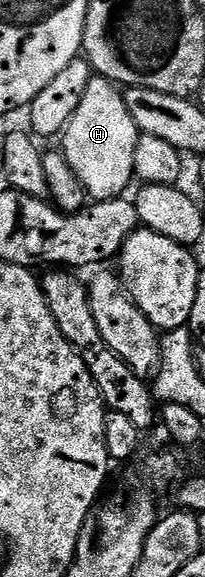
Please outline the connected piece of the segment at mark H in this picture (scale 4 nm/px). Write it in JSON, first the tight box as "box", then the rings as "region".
{"box":[60,75,139,201],"region":[[[91,75],[84,99],[60,137],[60,151],[91,201],[117,200],[125,193],[122,191],[135,179],[134,159],[139,135],[132,114],[128,114],[123,89],[108,78]]]}

